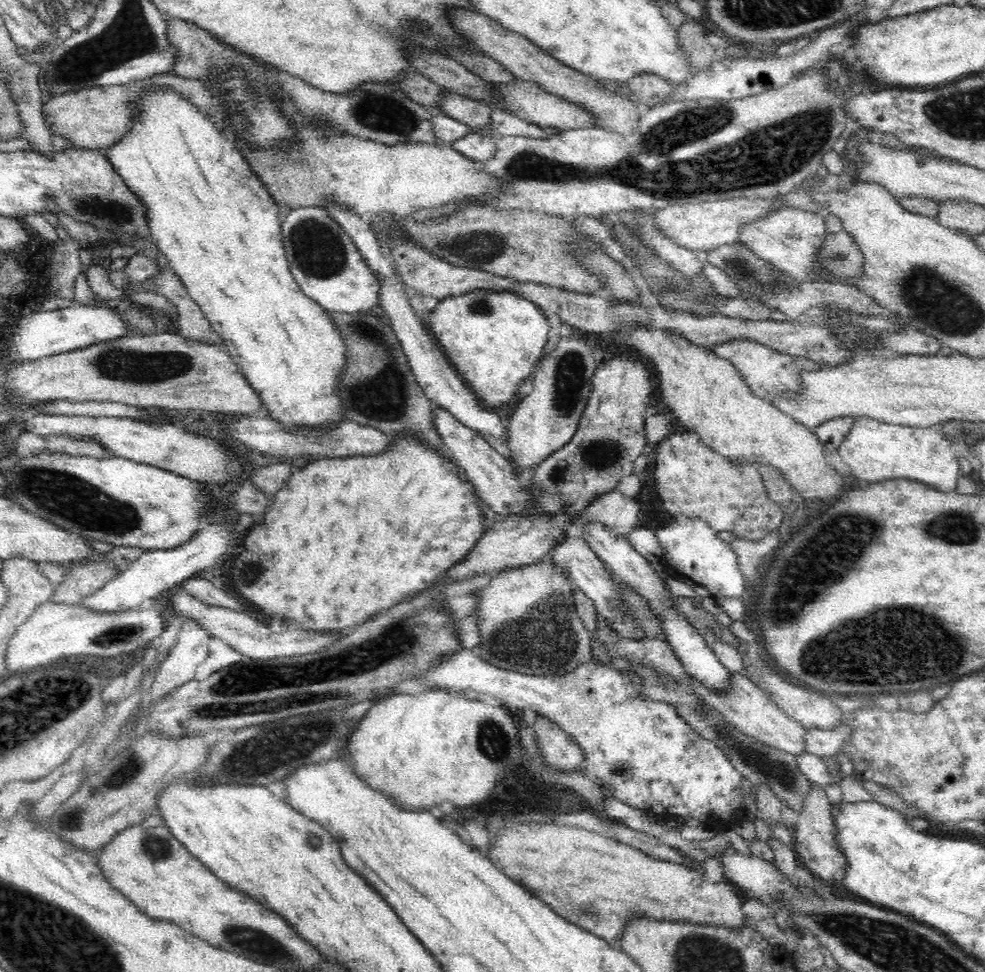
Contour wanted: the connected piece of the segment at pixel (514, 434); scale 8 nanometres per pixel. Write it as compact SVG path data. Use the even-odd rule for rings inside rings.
M575 331L572 335L560 338L558 347L549 354L542 354L536 370L532 376L532 392L517 403L517 407L509 418L507 426L508 459L513 464L515 474L524 479L536 469L536 467L546 460L550 454L566 446L567 442L576 434L582 414L587 407L588 398L592 390L592 380L596 372L596 363L594 363L594 354L590 346L586 344L584 338L579 337Z

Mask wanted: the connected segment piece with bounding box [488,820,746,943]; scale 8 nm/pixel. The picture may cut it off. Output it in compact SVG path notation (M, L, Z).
M506 822L499 836L490 843L488 858L510 880L523 886L528 892L545 902L558 916L570 920L582 930L603 938L608 943L620 939L626 924L634 918L645 916L656 920L678 920L692 924L709 924L738 928L745 926L746 915L742 913L745 903L738 888L728 880L710 882L702 875L702 870L691 869L673 862L652 858L633 846L615 838L600 836L582 828L558 826L554 822Z

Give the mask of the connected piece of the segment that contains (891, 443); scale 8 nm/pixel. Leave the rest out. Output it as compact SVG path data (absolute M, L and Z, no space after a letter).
M838 417L817 426L814 430L826 451L838 452L844 464L850 466L852 476L869 483L890 478L906 478L926 484L940 492L955 490L959 476L959 462L950 440L946 440L940 426L904 426L879 422L868 417Z

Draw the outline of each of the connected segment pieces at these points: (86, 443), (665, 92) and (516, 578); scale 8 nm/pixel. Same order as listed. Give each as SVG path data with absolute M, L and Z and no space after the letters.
M50 435L45 438L45 450L56 454L70 456L87 456L90 458L114 458L114 452L92 439L76 439L72 435Z
M644 74L634 76L630 81L630 99L643 110L670 103L674 87L658 76Z
M548 560L501 572L488 586L475 592L477 600L480 601L476 614L480 629L480 644L474 651L475 655L489 665L534 676L566 674L587 662L599 665L591 653L590 633L577 614L572 595L572 590L575 589L565 570Z

